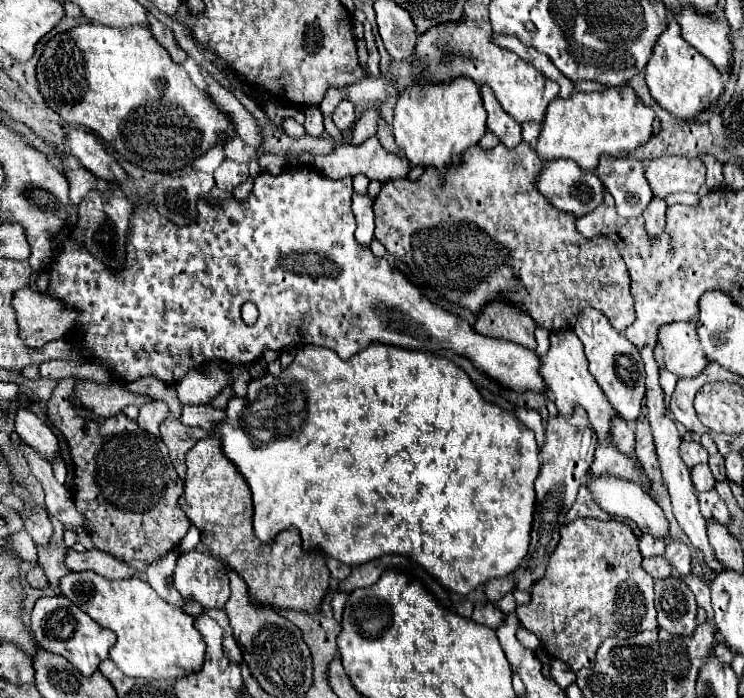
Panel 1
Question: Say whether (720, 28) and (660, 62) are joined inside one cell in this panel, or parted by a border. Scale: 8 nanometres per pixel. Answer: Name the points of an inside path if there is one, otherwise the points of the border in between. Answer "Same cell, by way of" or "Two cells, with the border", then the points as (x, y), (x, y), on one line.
Two cells, with the border (676, 22), (681, 26), (681, 35), (684, 37), (684, 40), (696, 48), (702, 56), (705, 56), (709, 63), (713, 64)

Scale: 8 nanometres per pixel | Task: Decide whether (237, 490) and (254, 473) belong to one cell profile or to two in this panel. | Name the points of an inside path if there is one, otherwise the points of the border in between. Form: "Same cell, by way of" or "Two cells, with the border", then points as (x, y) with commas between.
Two cells, with the border (216, 435), (220, 437), (225, 455), (235, 464), (237, 471), (240, 471), (241, 475), (244, 476), (252, 491), (253, 527), (255, 535), (261, 540)

